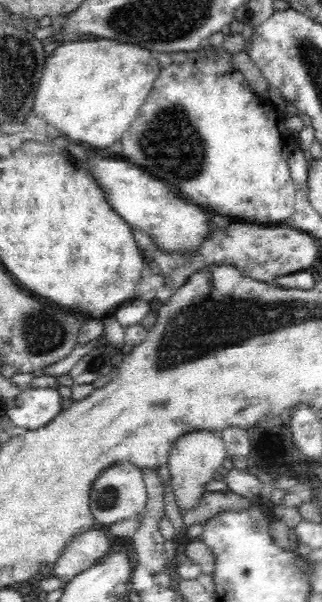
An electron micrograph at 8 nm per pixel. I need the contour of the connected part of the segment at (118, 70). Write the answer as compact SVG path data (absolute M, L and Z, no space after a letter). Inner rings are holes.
M102 37L60 44L46 58L32 112L74 144L110 147L136 120L160 71L152 50L144 46Z

